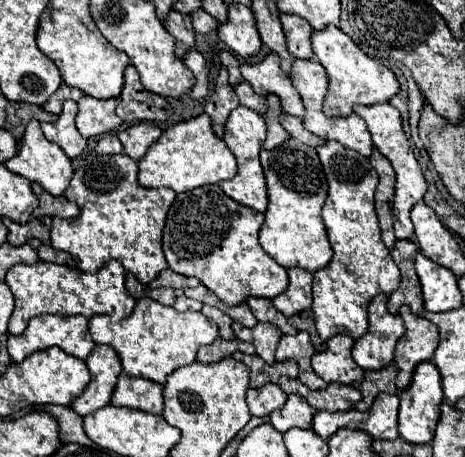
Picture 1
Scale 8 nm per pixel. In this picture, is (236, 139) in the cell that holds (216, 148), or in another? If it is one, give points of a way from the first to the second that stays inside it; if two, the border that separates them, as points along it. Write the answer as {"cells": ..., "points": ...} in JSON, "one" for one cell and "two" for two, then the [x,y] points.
{"cells":"two","points":[[218,184],[231,180],[238,171],[236,157],[231,149],[227,147],[227,143],[223,141],[223,138]]}

